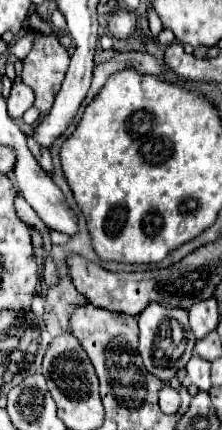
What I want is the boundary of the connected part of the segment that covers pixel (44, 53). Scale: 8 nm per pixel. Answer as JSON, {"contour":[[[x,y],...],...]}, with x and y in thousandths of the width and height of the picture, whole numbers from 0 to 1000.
{"contour":[[[117,67],[117,77],[153,81],[153,100],[135,123],[99,137],[99,193],[153,212],[153,249],[207,267],[288,188],[315,133],[252,81],[153,77],[144,67]]]}

